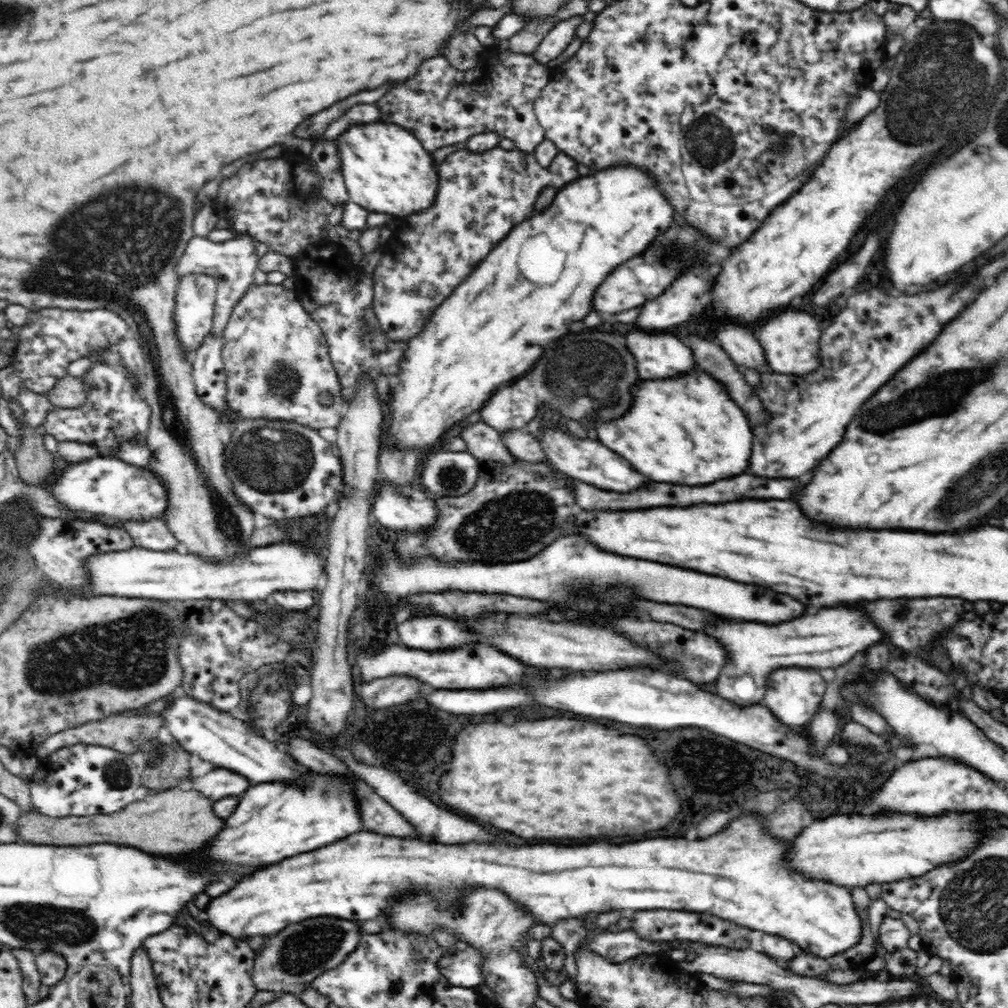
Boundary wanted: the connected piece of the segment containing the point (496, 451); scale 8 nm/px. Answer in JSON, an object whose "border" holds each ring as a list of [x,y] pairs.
{"border":[[[480,420],[464,424],[458,430],[460,438],[466,442],[467,451],[480,462],[496,461],[506,463],[514,460],[511,452],[504,446],[500,432]]]}

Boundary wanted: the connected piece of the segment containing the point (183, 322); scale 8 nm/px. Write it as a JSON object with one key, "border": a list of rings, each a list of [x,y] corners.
{"border":[[[192,274],[180,278],[177,289],[176,310],[177,337],[181,341],[184,350],[188,351],[189,357],[203,341],[203,337],[210,332],[213,326],[213,314],[217,300],[217,282],[214,277],[206,274]]]}

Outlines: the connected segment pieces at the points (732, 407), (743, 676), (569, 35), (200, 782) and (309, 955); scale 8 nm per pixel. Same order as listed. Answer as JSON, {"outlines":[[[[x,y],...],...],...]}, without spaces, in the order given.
{"outlines":[[[[698,368],[680,378],[642,380],[632,386],[632,402],[624,416],[596,422],[598,438],[658,482],[702,486],[738,476],[746,472],[752,428],[745,411],[722,384]]],[[[822,608],[814,616],[800,616],[780,624],[758,624],[758,622],[716,622],[702,632],[722,641],[730,660],[716,678],[718,694],[738,706],[759,704],[766,692],[770,673],[778,668],[809,667],[812,669],[835,669],[846,664],[854,654],[873,643],[886,640],[866,614],[848,608]]],[[[576,15],[565,21],[558,21],[545,35],[533,52],[534,59],[548,64],[566,50],[576,36],[576,28],[582,24],[583,15]]],[[[213,769],[209,774],[199,778],[191,778],[193,789],[212,802],[238,797],[251,786],[246,777],[227,769]]],[[[322,916],[290,924],[264,942],[264,948],[255,954],[253,981],[258,990],[271,990],[277,994],[292,993],[297,996],[322,971],[338,966],[346,955],[358,946],[360,925],[356,921]]]]}

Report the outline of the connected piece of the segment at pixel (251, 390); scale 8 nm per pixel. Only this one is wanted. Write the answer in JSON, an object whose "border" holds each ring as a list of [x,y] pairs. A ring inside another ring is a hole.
{"border":[[[253,283],[246,294],[238,301],[238,304],[234,306],[228,325],[223,330],[222,342],[224,342],[224,348],[222,349],[222,362],[224,363],[224,370],[227,376],[226,385],[226,398],[228,408],[234,408],[238,410],[244,418],[270,418],[270,420],[290,420],[290,422],[298,422],[298,424],[304,424],[304,426],[310,426],[310,428],[320,430],[322,428],[335,428],[338,426],[340,420],[340,411],[344,406],[345,401],[342,398],[342,389],[340,381],[335,371],[335,366],[331,361],[329,355],[329,346],[326,342],[325,334],[320,329],[320,326],[311,318],[310,314],[304,310],[302,303],[296,298],[296,295],[291,291],[284,288],[282,285],[273,286],[272,284],[264,284],[257,286]],[[322,392],[328,392],[332,395],[333,403],[330,406],[324,406],[320,403],[318,397]]]}

